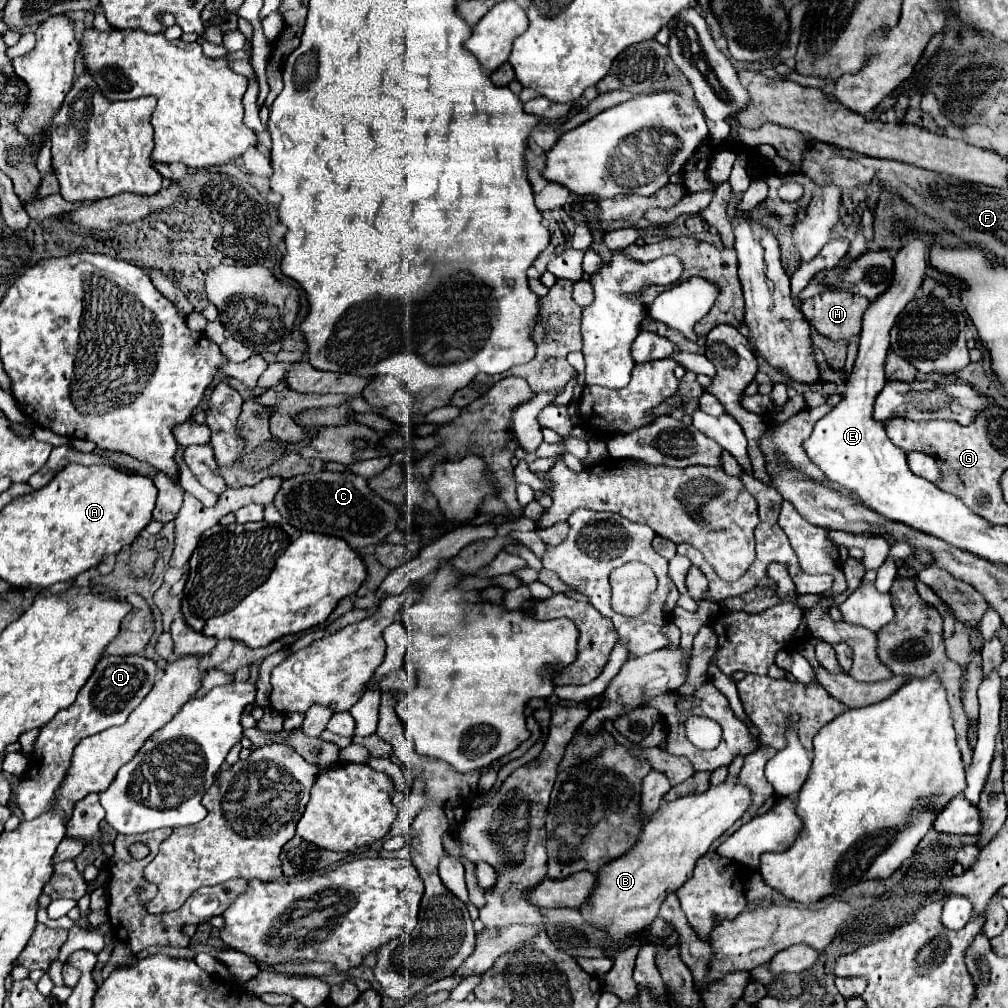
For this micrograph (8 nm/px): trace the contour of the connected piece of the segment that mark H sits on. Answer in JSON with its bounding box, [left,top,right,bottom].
[802,290,864,340]

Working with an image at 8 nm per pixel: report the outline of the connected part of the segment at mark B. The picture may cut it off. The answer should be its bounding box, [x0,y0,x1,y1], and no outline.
[580,780,750,944]

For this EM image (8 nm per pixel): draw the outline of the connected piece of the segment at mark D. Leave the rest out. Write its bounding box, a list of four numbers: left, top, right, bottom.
[16,656,158,820]

